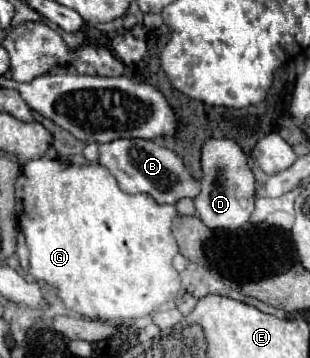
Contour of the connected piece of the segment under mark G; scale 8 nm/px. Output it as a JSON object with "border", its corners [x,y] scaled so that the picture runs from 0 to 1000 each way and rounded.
{"border":[[[123,441],[77,458],[58,503],[52,503],[52,603],[65,615],[65,637],[84,659],[84,687],[97,698],[97,771],[129,788],[155,788],[187,804],[187,827],[206,838],[213,860],[252,872],[271,888],[316,888],[316,894],[381,894],[381,888],[458,888],[490,877],[510,855],[555,838],[555,721],[574,709],[574,682],[555,670],[555,598],[568,603],[561,575],[516,575],[477,542],[406,542],[381,525],[374,497],[323,458],[277,458],[239,464],[213,447],[155,447]]]}

